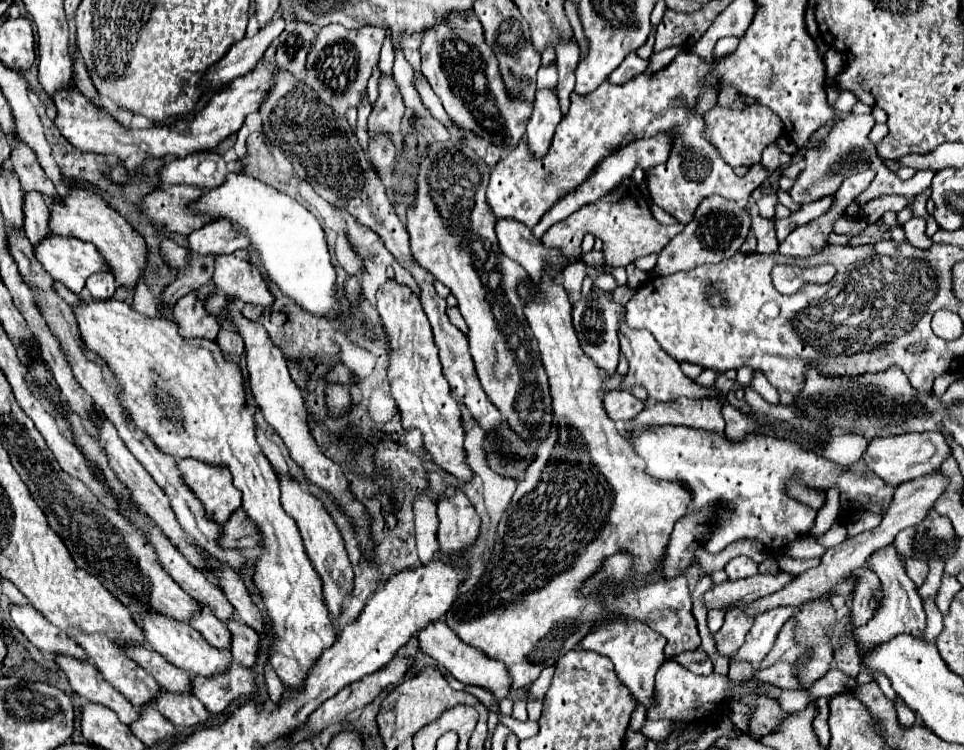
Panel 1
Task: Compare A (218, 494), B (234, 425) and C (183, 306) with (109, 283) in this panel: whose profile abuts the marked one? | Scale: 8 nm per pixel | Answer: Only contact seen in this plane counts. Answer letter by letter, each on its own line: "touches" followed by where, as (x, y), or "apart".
A: apart
B: touches (95, 299)
C: apart

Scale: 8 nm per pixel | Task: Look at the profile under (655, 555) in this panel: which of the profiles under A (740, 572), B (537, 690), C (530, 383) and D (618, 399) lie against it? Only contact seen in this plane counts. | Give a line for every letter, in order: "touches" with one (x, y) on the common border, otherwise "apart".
A: apart
B: touches (539, 674)
C: touches (539, 354)
D: touches (605, 411)

